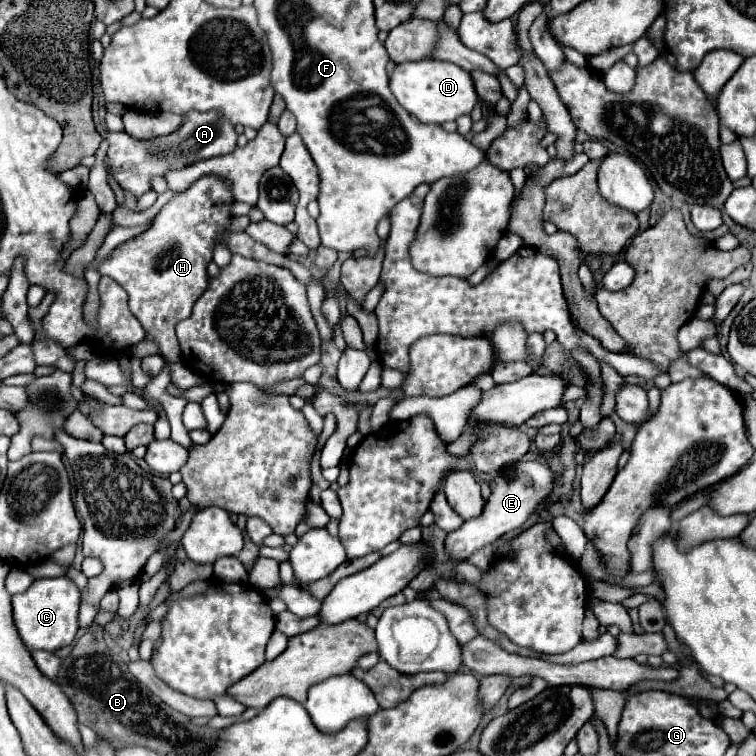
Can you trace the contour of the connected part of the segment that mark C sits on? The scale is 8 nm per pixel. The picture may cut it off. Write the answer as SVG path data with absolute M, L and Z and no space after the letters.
M68 577L36 579L28 591L12 597L12 617L18 635L28 651L58 651L68 647L78 631L78 607L80 591Z

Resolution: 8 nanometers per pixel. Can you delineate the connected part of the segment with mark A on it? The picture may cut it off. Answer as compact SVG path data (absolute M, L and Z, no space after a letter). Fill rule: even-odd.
M190 111L188 115L182 117L182 127L170 135L164 137L154 137L154 139L134 139L128 133L108 133L108 159L112 163L114 179L122 189L132 191L134 195L142 195L152 189L152 177L164 177L166 171L172 171L174 167L188 167L190 163L210 159L210 157L220 157L228 155L230 151L236 149L236 131L232 123L222 119L216 111L208 113L198 113Z

